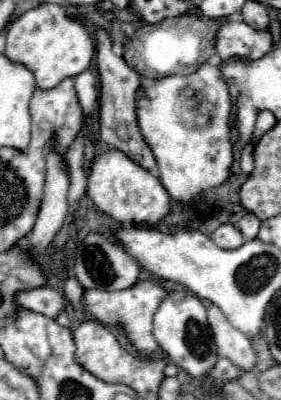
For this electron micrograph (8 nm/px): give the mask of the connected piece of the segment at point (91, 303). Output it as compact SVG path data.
M141 280L137 282L135 286L131 286L129 290L117 290L117 292L107 292L107 290L87 290L85 292L85 306L87 310L97 318L101 320L103 324L111 324L115 326L117 322L123 324L129 340L133 342L133 346L137 348L139 356L143 360L147 360L147 354L149 352L155 352L159 350L159 344L155 342L153 338L153 314L157 310L157 306L161 304L161 298L165 298L165 290L151 282L151 280Z

